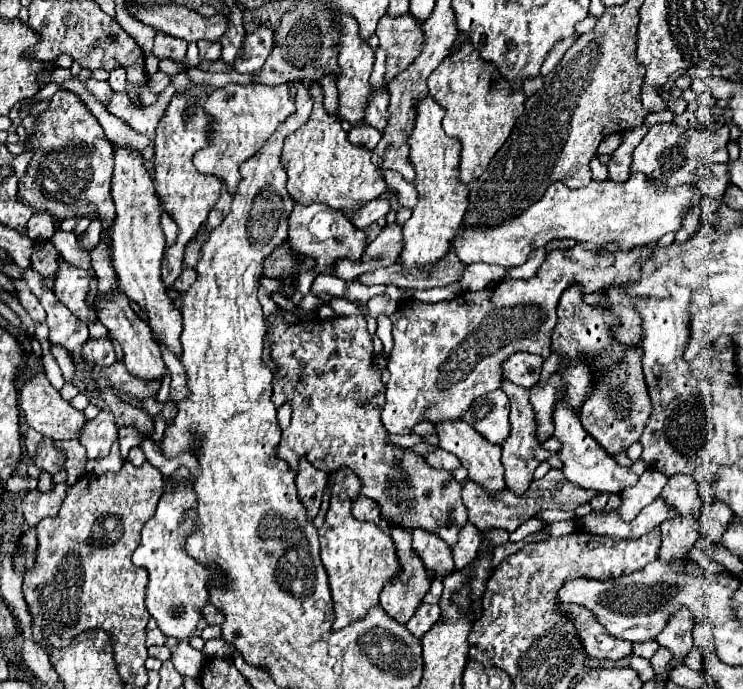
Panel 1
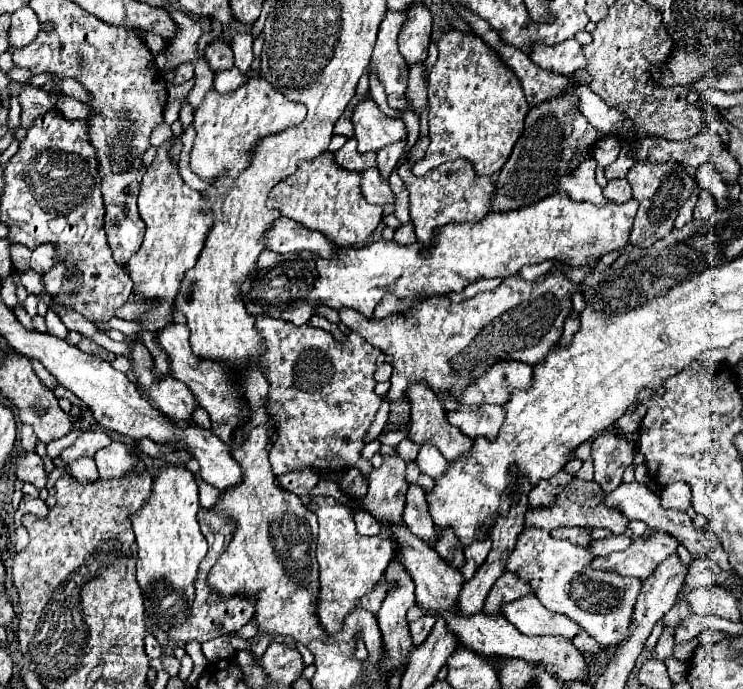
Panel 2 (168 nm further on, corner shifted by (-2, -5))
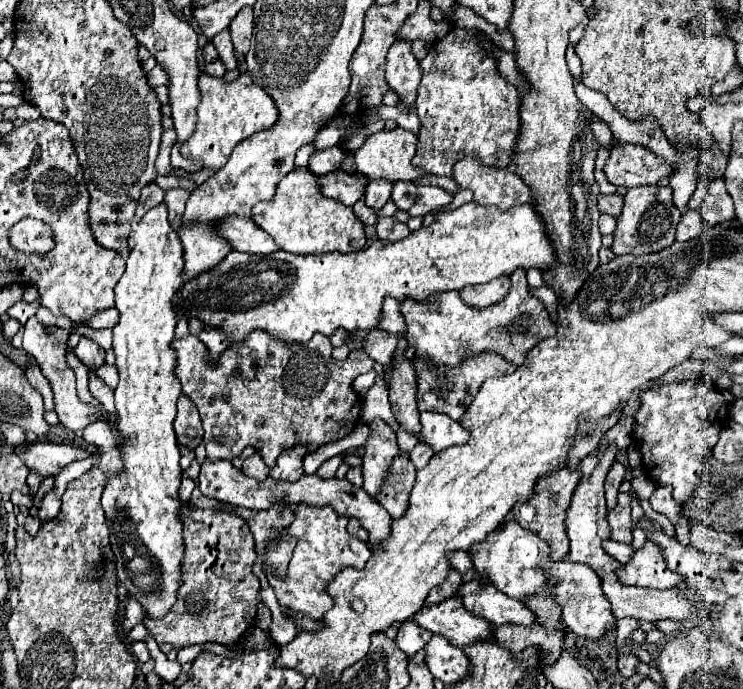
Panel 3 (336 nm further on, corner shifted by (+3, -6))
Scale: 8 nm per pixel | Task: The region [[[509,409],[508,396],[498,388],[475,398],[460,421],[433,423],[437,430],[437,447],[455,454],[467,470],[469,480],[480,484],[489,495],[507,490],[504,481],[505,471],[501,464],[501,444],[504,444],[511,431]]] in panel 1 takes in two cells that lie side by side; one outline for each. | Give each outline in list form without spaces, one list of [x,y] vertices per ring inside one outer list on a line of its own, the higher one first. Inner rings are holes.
[[[500,388],[472,401],[462,421],[493,444],[504,444],[511,431],[510,400]]]
[[[438,422],[433,423],[437,430],[437,447],[443,448],[448,453],[455,454],[460,460],[461,465],[467,470],[469,480],[480,484],[483,490],[489,495],[495,495],[500,491],[507,490],[506,482],[504,481],[504,468],[501,464],[502,446],[493,444],[487,438],[481,437],[481,434],[476,433],[472,426],[467,422]]]

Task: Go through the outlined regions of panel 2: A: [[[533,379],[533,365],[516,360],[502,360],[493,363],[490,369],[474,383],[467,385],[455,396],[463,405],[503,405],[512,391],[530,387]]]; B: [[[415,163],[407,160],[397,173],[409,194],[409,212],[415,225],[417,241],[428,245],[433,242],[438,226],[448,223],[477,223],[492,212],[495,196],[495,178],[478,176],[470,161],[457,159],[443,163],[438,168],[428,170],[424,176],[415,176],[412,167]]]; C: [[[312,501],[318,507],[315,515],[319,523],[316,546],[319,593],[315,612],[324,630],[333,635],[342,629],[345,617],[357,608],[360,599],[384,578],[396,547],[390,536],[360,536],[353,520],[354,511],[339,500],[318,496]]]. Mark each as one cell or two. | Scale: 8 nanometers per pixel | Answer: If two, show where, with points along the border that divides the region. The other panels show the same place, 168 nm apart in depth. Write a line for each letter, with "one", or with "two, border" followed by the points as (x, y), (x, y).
A: one
B: one
C: one

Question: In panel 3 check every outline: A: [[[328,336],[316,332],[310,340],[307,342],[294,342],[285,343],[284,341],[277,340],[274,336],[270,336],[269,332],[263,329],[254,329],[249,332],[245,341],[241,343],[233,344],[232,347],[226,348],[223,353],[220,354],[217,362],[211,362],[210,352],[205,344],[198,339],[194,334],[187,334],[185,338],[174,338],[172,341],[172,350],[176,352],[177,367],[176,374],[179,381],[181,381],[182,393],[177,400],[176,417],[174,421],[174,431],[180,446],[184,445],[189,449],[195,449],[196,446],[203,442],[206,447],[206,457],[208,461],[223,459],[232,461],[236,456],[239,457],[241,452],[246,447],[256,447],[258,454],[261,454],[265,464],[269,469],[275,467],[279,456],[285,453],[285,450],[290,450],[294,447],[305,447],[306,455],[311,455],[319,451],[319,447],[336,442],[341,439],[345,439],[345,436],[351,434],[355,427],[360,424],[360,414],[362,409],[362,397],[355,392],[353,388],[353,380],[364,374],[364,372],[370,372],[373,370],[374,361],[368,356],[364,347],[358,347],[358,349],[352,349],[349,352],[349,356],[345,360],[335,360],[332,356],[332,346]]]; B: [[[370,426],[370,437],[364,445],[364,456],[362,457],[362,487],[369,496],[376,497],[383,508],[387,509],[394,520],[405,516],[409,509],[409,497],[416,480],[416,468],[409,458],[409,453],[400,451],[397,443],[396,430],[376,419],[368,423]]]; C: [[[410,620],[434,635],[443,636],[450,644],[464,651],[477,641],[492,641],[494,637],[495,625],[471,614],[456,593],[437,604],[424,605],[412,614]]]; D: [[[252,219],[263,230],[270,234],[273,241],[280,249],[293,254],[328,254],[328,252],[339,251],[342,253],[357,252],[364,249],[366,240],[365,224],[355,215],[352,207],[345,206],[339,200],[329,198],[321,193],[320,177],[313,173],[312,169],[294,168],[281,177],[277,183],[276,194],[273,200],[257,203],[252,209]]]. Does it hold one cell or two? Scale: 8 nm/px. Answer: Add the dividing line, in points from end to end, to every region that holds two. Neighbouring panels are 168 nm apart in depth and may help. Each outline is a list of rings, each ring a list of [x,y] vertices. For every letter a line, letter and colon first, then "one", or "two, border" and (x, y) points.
A: two, border (181, 393), (192, 401), (199, 414), (203, 431), (202, 441)
B: two, border (399, 450), (381, 485), (379, 494), (375, 496)
C: one
D: one

